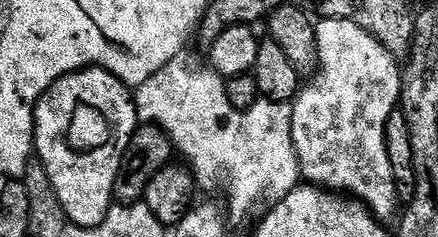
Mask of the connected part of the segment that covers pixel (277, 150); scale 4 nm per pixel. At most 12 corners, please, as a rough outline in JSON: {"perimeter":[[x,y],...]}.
{"perimeter":[[177,54],[133,93],[140,122],[191,137],[198,188],[230,220],[301,181],[286,104],[229,103]]}

